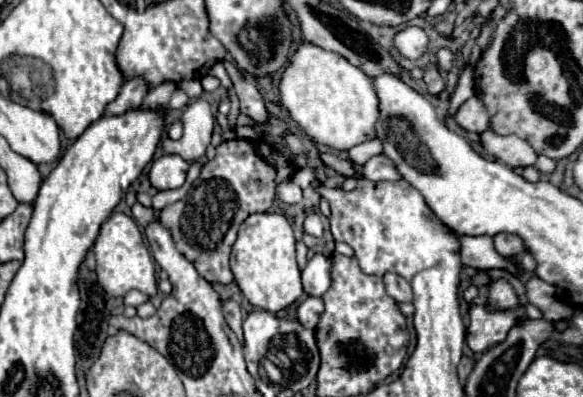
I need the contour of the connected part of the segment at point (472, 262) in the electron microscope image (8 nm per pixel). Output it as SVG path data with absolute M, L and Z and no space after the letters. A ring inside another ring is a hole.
M459 235L461 241L461 261L463 265L475 267L475 269L509 269L511 273L517 273L515 265L509 265L507 259L503 259L495 245L493 245L493 237L489 235L481 235L481 237L467 237L467 235Z

